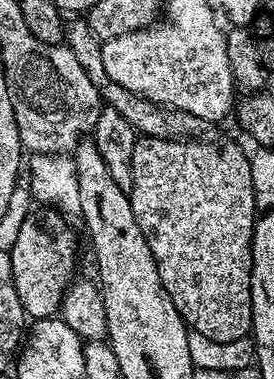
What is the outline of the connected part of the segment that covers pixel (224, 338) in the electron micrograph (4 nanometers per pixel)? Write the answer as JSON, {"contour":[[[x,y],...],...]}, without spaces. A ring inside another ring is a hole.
{"contour":[[[139,137],[136,148],[132,152],[132,188],[129,198],[132,212],[135,213],[136,224],[140,226],[144,239],[148,242],[155,257],[156,268],[159,269],[160,280],[163,288],[172,296],[172,304],[180,312],[180,316],[186,321],[190,330],[200,332],[200,336],[208,336],[208,340],[217,342],[231,342],[247,337],[254,325],[254,313],[252,312],[252,288],[250,277],[252,276],[252,236],[258,205],[252,192],[252,168],[250,167],[250,154],[242,151],[234,142],[226,142],[223,146],[209,146],[206,140],[179,140],[177,138],[152,138]]]}

